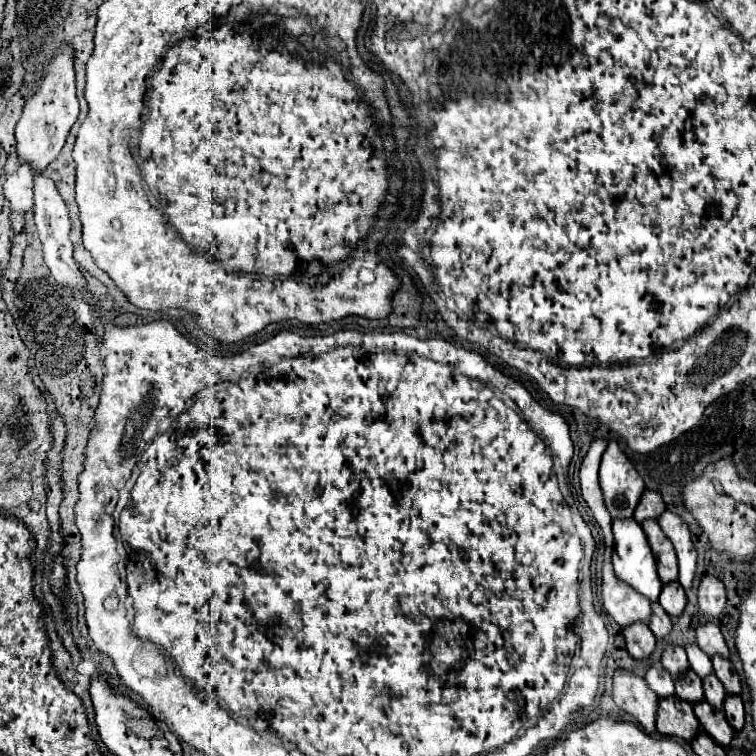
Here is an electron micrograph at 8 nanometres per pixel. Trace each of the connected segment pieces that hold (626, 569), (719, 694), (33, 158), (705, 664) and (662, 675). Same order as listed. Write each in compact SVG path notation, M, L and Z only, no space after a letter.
M631 517L631 519L615 519L613 521L613 535L615 535L615 549L613 549L613 567L615 567L615 575L629 583L635 591L639 591L641 595L645 595L649 601L657 601L663 585L661 579L657 575L657 567L655 567L655 557L651 553L651 547L647 543L647 537L641 529L641 525Z
M709 675L703 679L703 689L705 689L705 701L709 701L709 705L713 705L715 709L723 709L725 689L715 675Z
M61 45L55 57L49 61L49 71L41 77L35 93L25 101L23 115L15 127L17 153L23 165L33 167L35 171L43 171L65 145L67 133L77 121L79 103L75 97L75 53L71 45Z
M685 645L685 651L687 651L687 657L689 657L689 665L691 669L699 675L699 677L705 677L709 673L713 673L713 665L711 665L711 659L705 651L701 651L697 645Z
M653 663L653 665L647 669L645 681L649 683L649 687L651 687L659 697L671 697L671 695L673 695L673 677L663 669L661 663Z

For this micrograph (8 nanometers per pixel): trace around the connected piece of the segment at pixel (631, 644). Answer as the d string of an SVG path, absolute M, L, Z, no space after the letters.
M631 623L627 627L623 627L623 635L625 635L625 643L627 643L627 651L631 653L633 659L637 661L645 661L653 649L655 649L655 637L651 633L651 629L645 623Z

